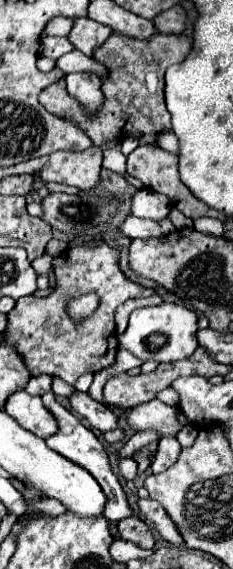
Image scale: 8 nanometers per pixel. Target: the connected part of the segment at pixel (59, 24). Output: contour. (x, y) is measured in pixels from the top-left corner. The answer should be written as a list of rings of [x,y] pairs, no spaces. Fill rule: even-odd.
[[[57,16],[57,18],[49,20],[45,32],[47,32],[47,36],[67,36],[71,24],[73,24],[71,18],[61,18],[61,16]]]

